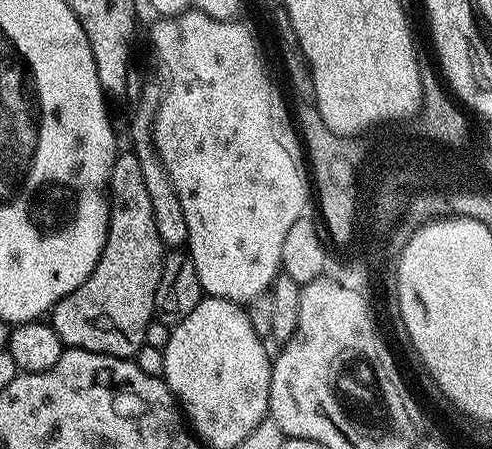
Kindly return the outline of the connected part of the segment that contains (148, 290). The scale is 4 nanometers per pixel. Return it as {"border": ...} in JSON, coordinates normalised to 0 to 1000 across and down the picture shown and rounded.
{"border":[[[272,339],[236,341],[234,363],[217,403],[222,465],[217,470],[217,532],[189,606],[140,659],[132,659],[100,695],[100,722],[124,748],[130,773],[220,788],[232,797],[272,800],[274,786],[295,766],[295,731],[315,706],[319,624],[327,624],[335,550],[319,526],[319,497],[311,490],[311,454],[295,419],[295,392]]]}

